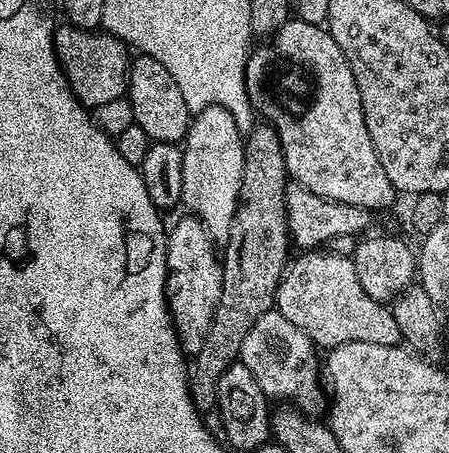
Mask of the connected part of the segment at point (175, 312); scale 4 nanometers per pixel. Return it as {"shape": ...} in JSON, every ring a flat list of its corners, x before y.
{"shape":[[185,215,169,230,166,238,166,306,178,333,183,353,198,354,212,327,213,316,221,299,222,263,216,243,202,222]]}

